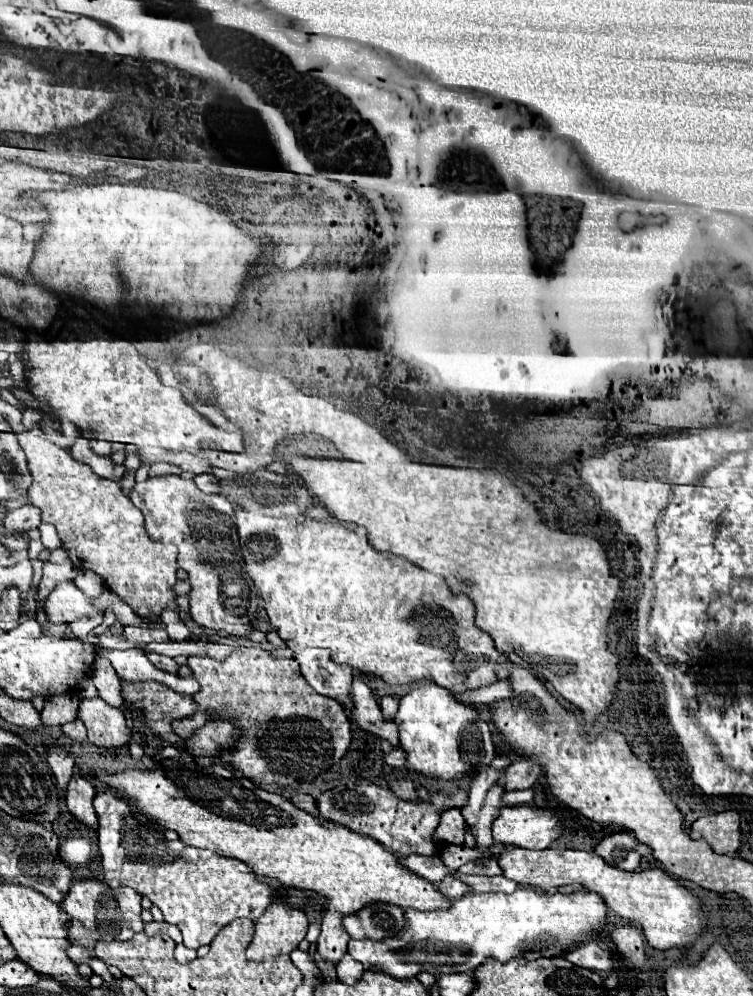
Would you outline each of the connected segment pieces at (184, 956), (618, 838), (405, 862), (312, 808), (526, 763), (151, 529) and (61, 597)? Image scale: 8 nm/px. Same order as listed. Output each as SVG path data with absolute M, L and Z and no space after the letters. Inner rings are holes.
M183 943L175 947L175 959L177 959L177 963L183 963L185 965L185 963L191 963L195 957L197 957L197 951L185 947Z
M615 833L605 837L597 847L595 853L613 867L623 871L637 871L639 867L639 853L635 851L635 835L633 833Z
M397 855L397 857L399 857L399 863L407 871L411 871L411 873L415 873L415 875L419 875L419 877L431 881L431 883L439 883L443 877L447 877L451 873L441 863L441 859L437 855L435 857L421 857L421 855L407 855L407 857L403 857L403 855Z
M297 793L297 795L293 795L291 803L293 803L293 805L297 805L299 809L303 809L303 811L311 813L311 815L319 815L319 813L317 813L317 805L315 805L315 799L313 799L313 797L309 797L309 795Z
M521 759L511 763L499 777L499 785L505 791L519 791L519 789L529 789L541 775L539 763L531 759Z
M163 475L149 477L143 483L135 483L129 497L133 505L145 515L145 529L149 537L153 541L177 545L177 563L189 573L189 613L193 621L213 631L245 637L253 629L251 621L255 619L257 601L253 601L255 585L243 569L237 527L231 517L221 517L221 513L213 509L213 495L211 505L207 499L201 503L201 493L197 499L195 489L197 487L193 479Z
M73 581L59 583L45 599L45 615L53 623L71 623L73 613L81 613L81 611L97 613L91 597L85 595Z

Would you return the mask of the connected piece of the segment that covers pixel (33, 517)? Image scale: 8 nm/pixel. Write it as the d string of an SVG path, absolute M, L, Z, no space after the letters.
M23 505L15 511L9 511L5 515L5 531L9 533L21 533L21 531L29 531L29 529L35 529L41 525L41 515L39 515L39 509L35 509L33 505Z

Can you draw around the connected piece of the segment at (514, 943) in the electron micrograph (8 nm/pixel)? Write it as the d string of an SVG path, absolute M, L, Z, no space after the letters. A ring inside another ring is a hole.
M519 887L515 893L471 893L463 899L451 901L449 909L435 909L435 911L417 911L405 909L405 921L409 927L409 937L421 939L419 945L407 947L389 947L387 941L373 941L373 939L351 939L349 941L349 955L359 961L365 969L375 969L391 975L393 979L411 979L417 977L421 971L427 971L435 977L443 973L471 973L477 965L481 965L487 957L495 957L497 961L505 963L515 957L523 959L539 959L539 957L557 957L563 951L577 945L583 937L601 933L607 923L607 907L597 893L579 891L571 895L563 893L541 893L533 887ZM423 931L429 931L429 937L423 943Z

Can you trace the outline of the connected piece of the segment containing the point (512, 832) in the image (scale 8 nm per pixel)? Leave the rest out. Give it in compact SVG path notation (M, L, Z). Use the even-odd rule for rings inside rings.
M531 805L501 807L492 824L492 836L497 843L525 849L545 849L559 835L561 825L557 817Z

